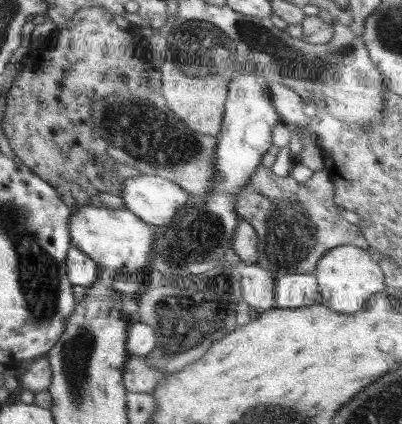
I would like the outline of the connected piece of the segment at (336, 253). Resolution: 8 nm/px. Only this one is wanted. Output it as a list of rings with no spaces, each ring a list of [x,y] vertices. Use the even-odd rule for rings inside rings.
[[[340,245],[330,249],[313,271],[317,279],[319,303],[338,313],[356,313],[366,309],[371,297],[386,290],[384,274],[378,261],[366,250],[354,245]]]

